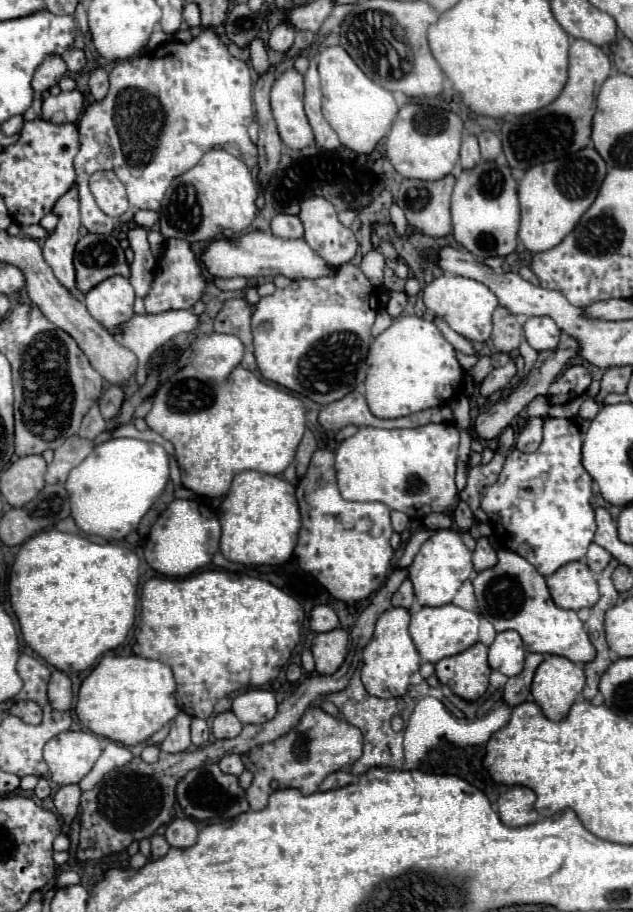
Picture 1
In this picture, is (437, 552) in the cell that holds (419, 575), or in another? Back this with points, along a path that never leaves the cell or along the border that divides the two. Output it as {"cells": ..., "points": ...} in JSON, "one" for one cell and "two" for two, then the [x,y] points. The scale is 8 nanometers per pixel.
{"cells":"one","points":[[434,564]]}

